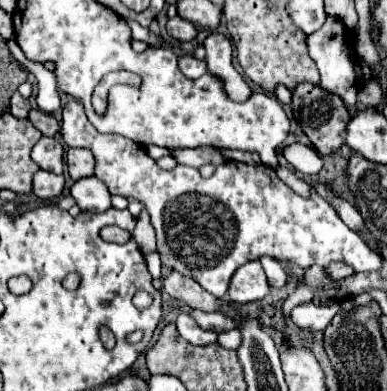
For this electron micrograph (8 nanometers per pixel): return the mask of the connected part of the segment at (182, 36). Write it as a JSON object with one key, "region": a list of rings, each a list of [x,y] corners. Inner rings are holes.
{"region":[[[174,17],[174,19],[168,19],[168,23],[166,23],[166,29],[168,29],[168,33],[174,37],[174,39],[178,39],[178,41],[192,41],[194,37],[196,37],[196,27],[190,23],[190,21],[184,21],[182,17]]]}

